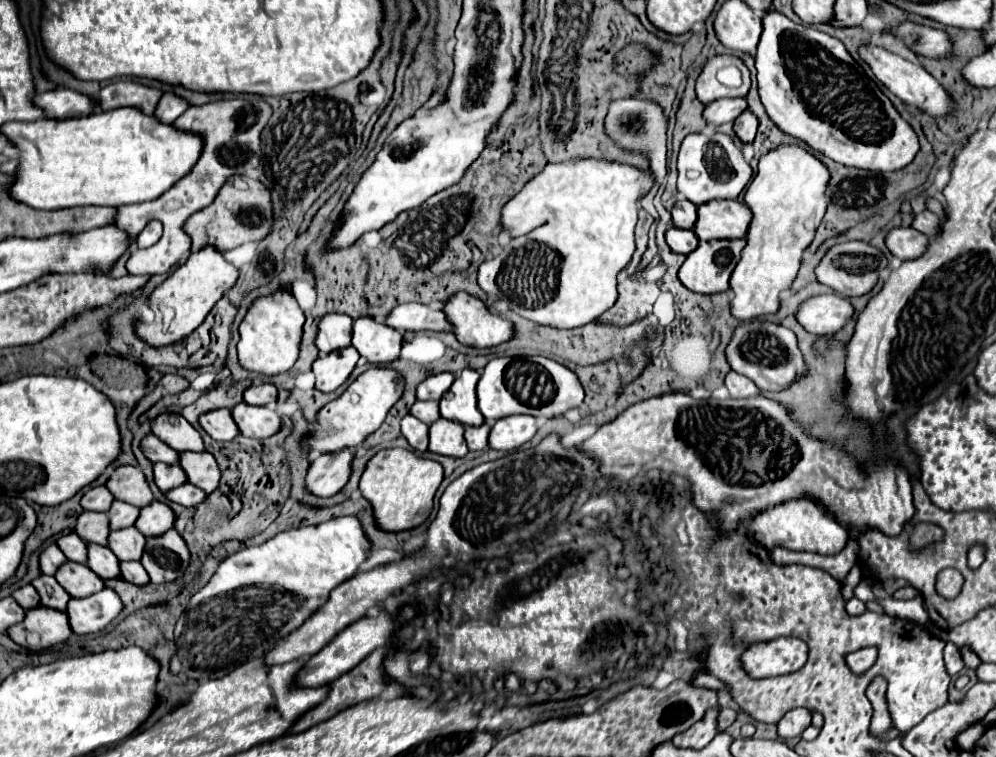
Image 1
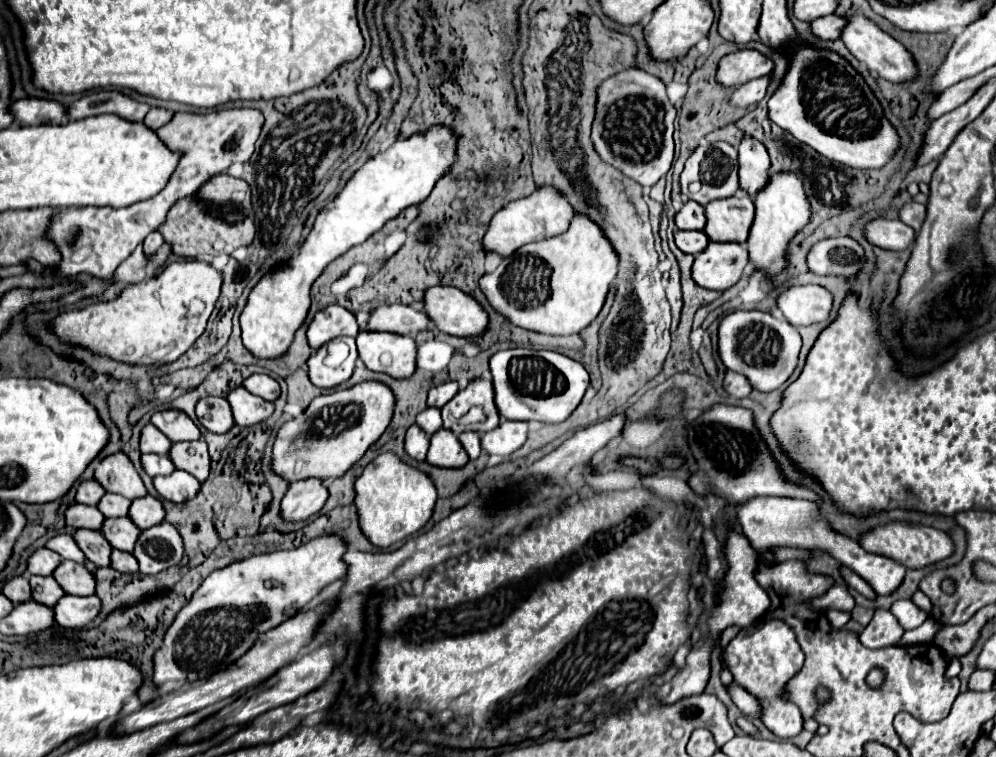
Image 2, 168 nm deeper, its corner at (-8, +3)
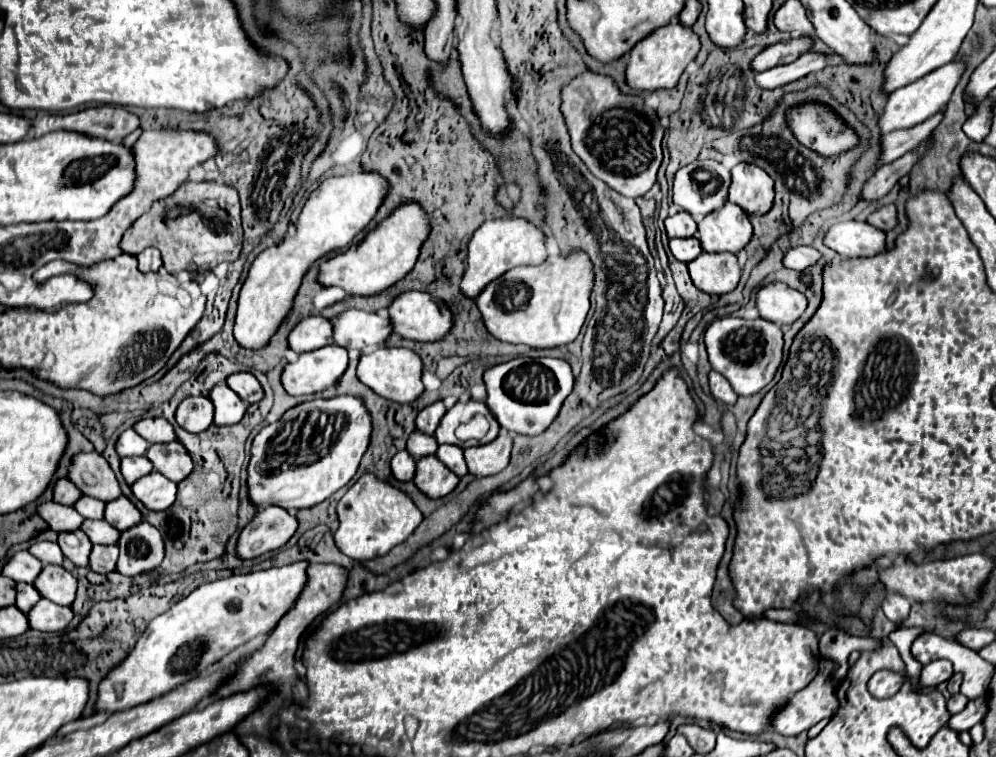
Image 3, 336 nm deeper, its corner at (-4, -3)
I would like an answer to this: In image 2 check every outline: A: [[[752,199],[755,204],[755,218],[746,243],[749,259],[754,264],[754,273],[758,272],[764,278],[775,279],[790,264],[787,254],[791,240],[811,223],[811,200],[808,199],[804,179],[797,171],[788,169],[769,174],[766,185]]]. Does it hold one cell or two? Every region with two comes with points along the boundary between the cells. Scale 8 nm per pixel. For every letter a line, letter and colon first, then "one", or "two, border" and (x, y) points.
A: one

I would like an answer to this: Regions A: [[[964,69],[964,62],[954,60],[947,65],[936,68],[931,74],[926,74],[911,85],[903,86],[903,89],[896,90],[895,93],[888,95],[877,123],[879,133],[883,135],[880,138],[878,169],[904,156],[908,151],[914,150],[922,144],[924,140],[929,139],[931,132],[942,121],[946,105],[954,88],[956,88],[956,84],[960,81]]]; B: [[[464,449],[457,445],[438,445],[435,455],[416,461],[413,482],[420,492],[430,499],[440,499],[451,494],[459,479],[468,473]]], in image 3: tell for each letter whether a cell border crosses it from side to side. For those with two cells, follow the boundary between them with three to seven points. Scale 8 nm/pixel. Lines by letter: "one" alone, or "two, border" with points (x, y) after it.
A: two, border (943, 112), (940, 111), (910, 128), (894, 129), (883, 135)
B: two, border (435, 455), (446, 468), (459, 478)

